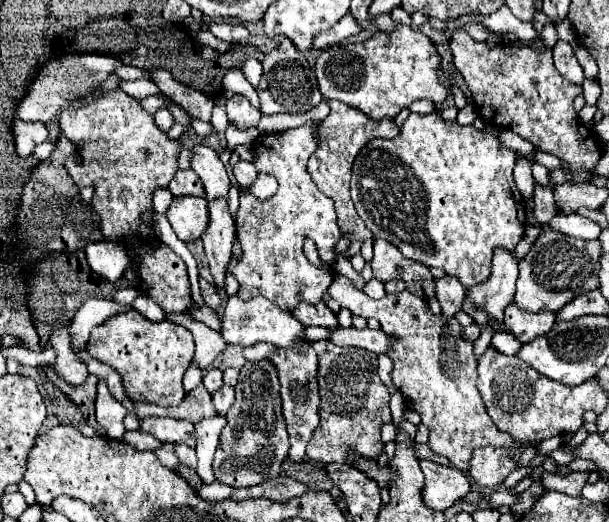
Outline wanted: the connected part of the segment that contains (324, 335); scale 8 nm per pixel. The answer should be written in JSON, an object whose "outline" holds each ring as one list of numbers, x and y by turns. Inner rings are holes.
{"outline":[[306,327,304,329,304,335,309,341,318,341,318,340,328,340,330,333,336,331,338,327,324,328,324,327]]}

